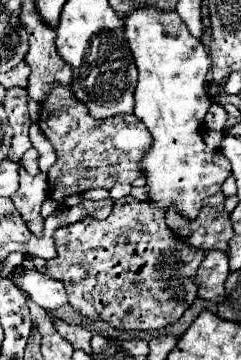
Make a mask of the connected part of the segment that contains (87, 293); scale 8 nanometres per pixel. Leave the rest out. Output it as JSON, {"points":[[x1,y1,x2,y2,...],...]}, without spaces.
{"points":[[133,196,115,200,113,212,105,220,85,218,59,228,55,234,57,256,41,270,45,276,61,280,67,288,69,304,91,320,105,320,121,330,155,330,181,318,197,298,195,274,205,258,201,248,189,246,175,236,165,222,165,212,155,202,139,202]]}

